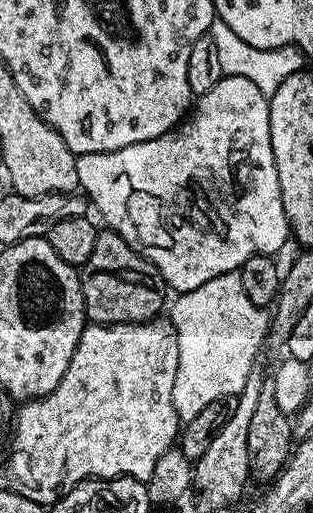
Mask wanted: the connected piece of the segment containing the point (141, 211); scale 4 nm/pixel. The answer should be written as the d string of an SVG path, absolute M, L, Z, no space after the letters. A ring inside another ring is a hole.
M225 76L219 81L219 85L215 85L215 89L211 89L206 95L202 95L196 100L188 118L178 123L173 130L163 133L151 141L127 145L118 151L78 155L77 172L79 173L78 188L87 196L92 210L94 207L101 214L100 222L108 230L119 233L119 237L123 237L123 241L127 241L127 245L135 253L139 253L147 261L151 261L161 274L162 284L169 289L174 287L174 292L177 293L199 289L199 285L211 281L211 277L219 277L228 271L237 271L247 260L256 255L276 256L277 250L291 239L287 213L283 209L283 197L279 189L279 173L275 169L275 157L271 149L269 101L267 96L259 93L259 89L252 81L247 81L247 77Z

